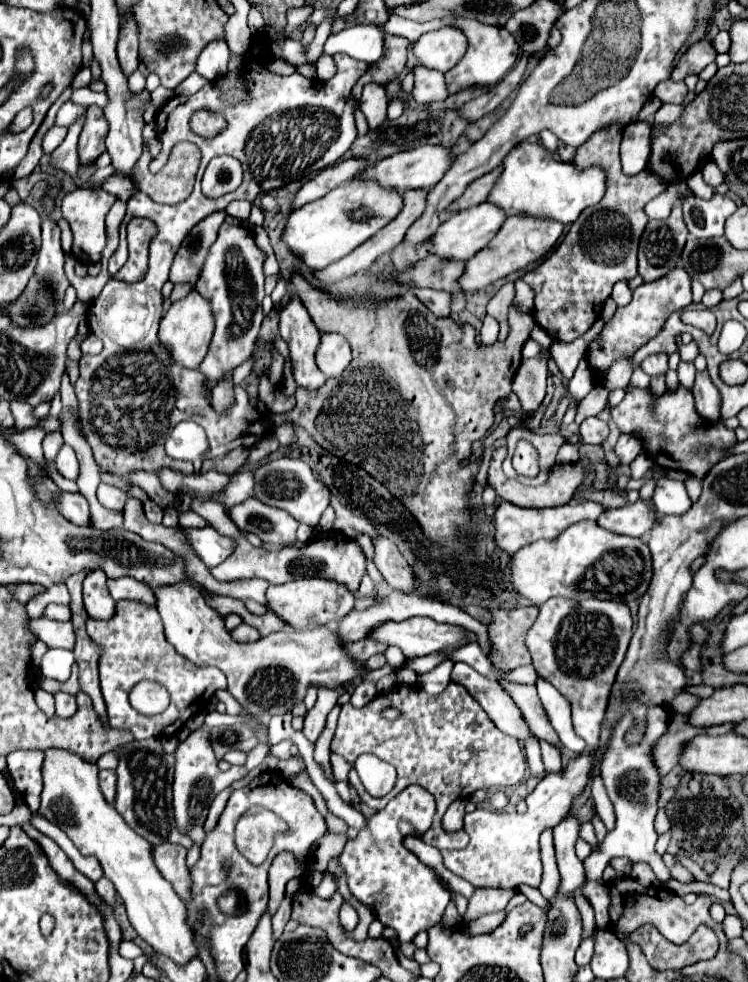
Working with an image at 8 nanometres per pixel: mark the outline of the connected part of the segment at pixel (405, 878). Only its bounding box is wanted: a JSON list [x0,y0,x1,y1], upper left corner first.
[340,785,450,943]

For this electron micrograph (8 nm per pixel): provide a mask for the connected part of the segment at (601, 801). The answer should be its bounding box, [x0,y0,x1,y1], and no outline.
[590,771,615,831]

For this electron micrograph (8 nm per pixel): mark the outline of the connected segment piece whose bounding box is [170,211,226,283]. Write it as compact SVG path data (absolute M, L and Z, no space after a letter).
M220 211L218 217L210 217L210 221L200 221L190 231L190 237L182 243L182 247L176 253L176 259L172 263L172 269L170 269L172 283L182 283L182 281L194 283L196 281L196 275L200 273L206 251L212 245L212 241L216 239L216 233L218 233L220 225L224 223L224 217L226 217L226 213Z

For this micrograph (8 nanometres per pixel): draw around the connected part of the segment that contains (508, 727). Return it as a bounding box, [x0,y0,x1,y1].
[452,663,534,741]

